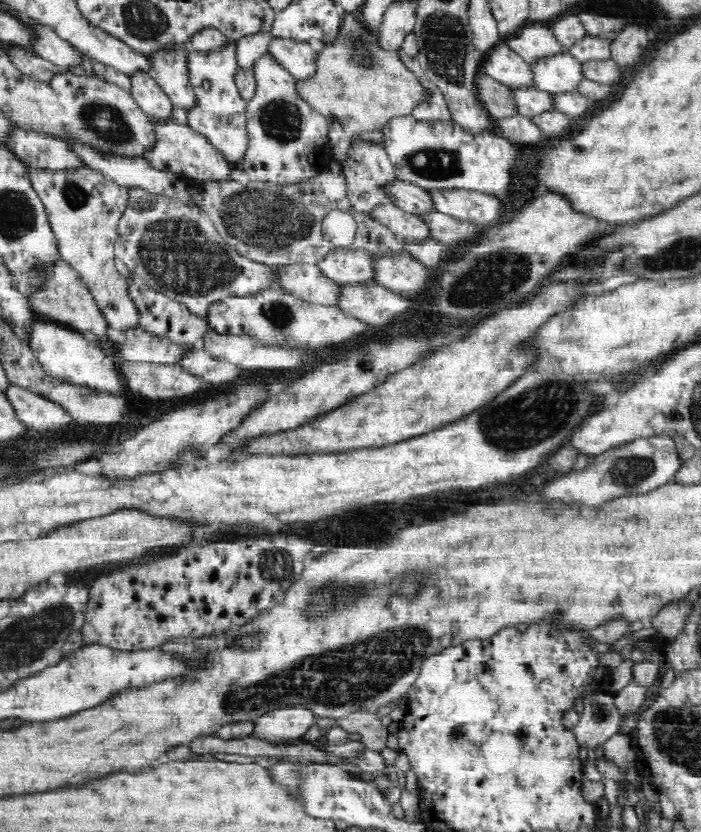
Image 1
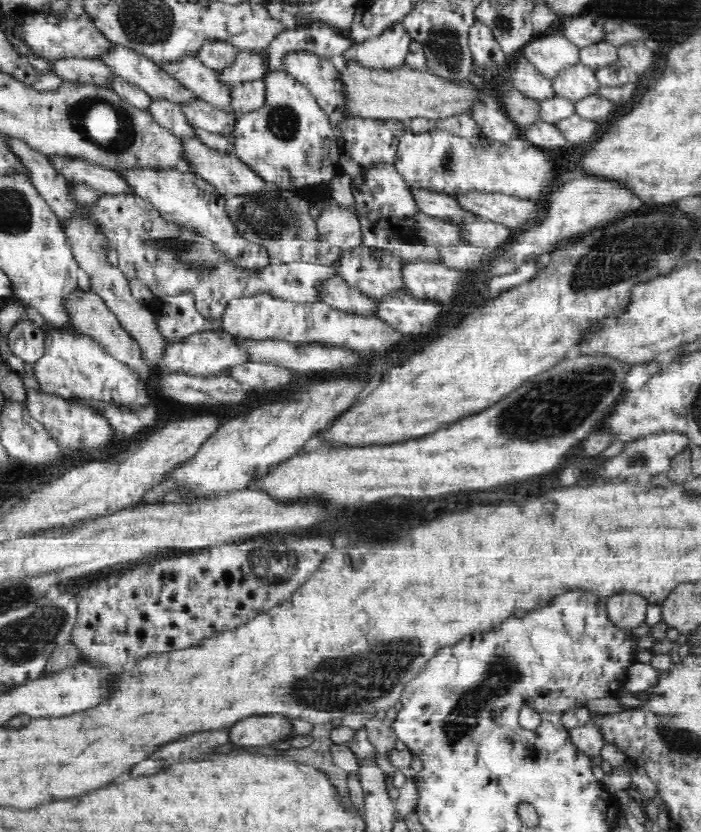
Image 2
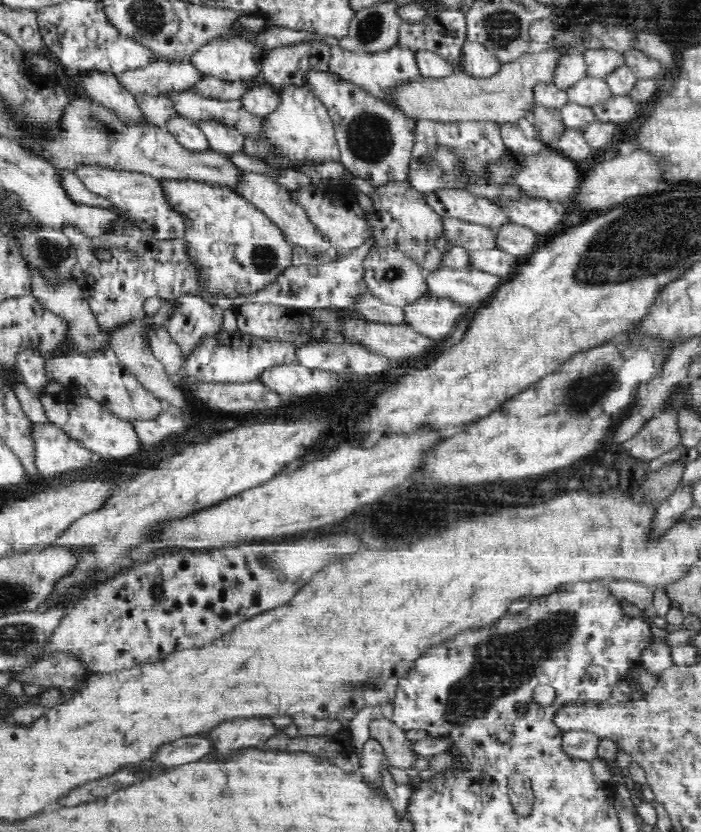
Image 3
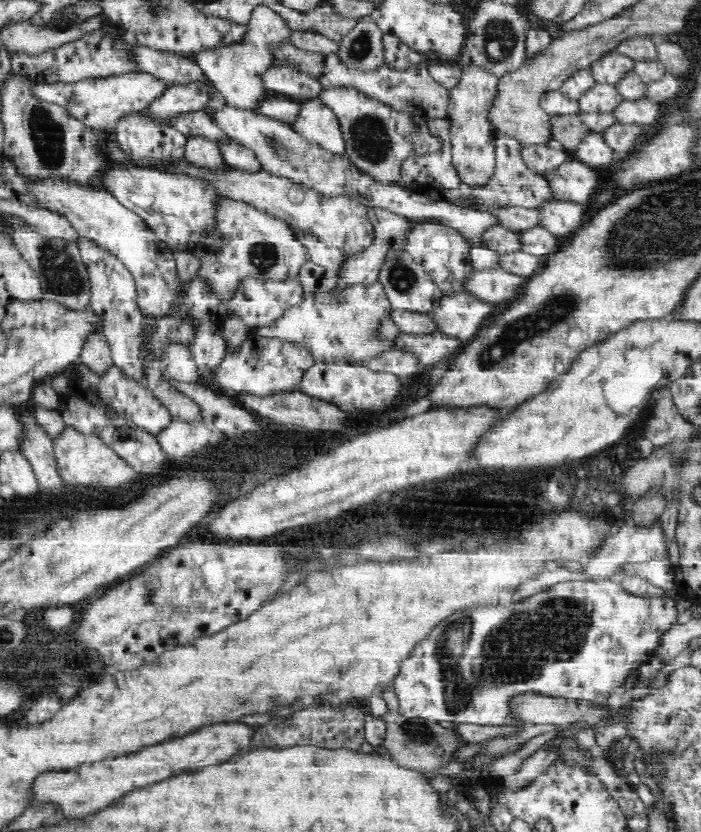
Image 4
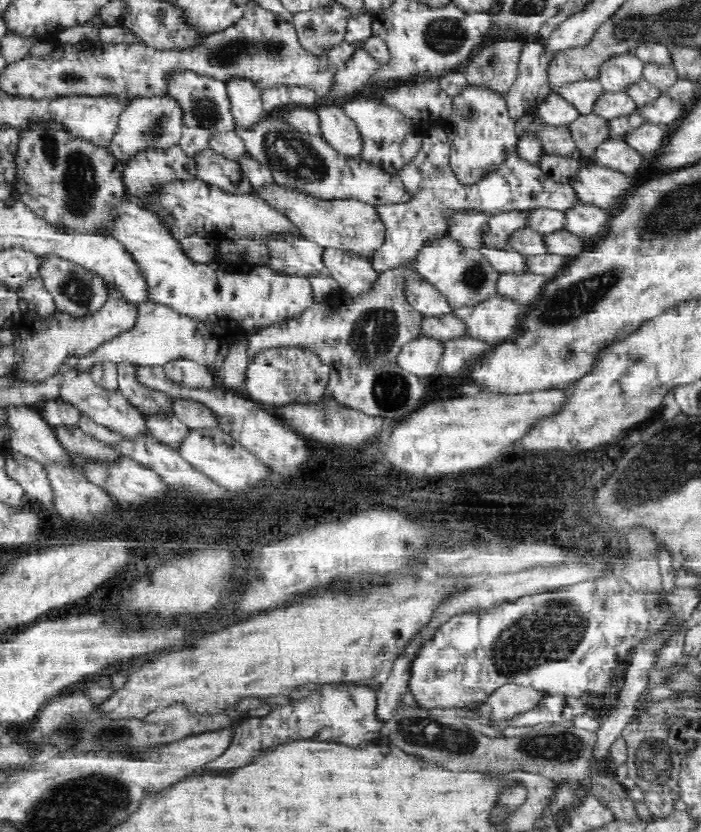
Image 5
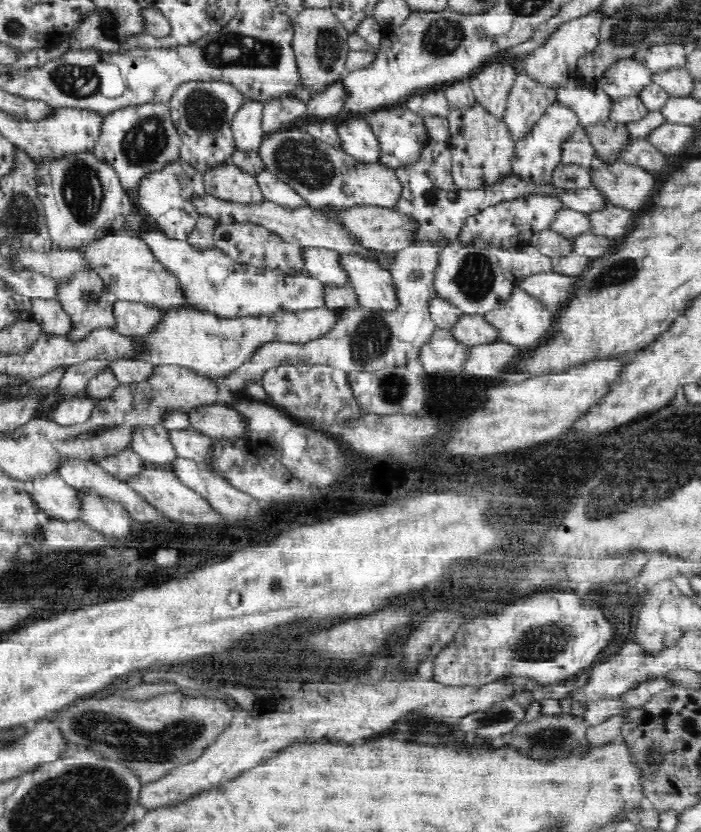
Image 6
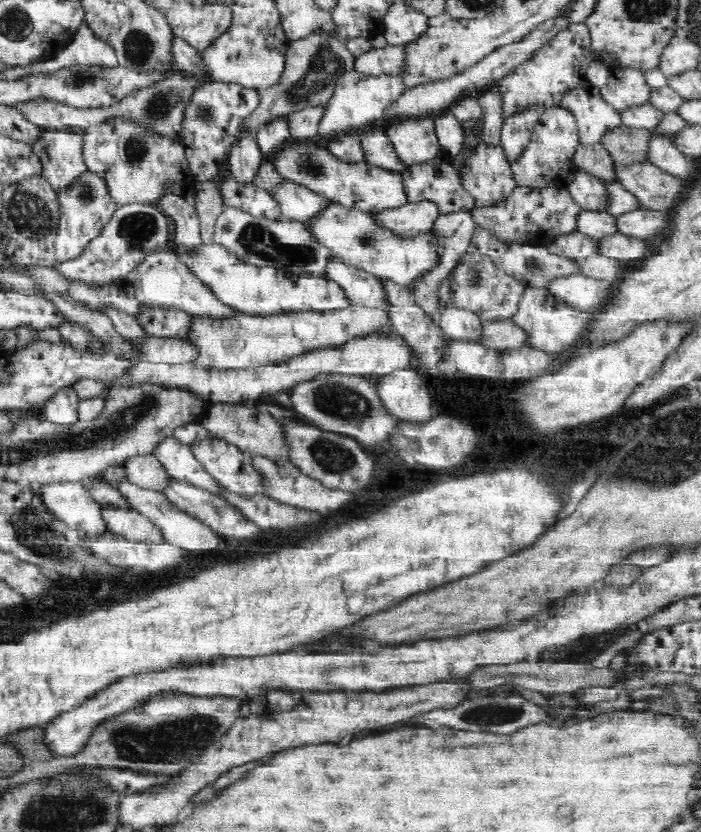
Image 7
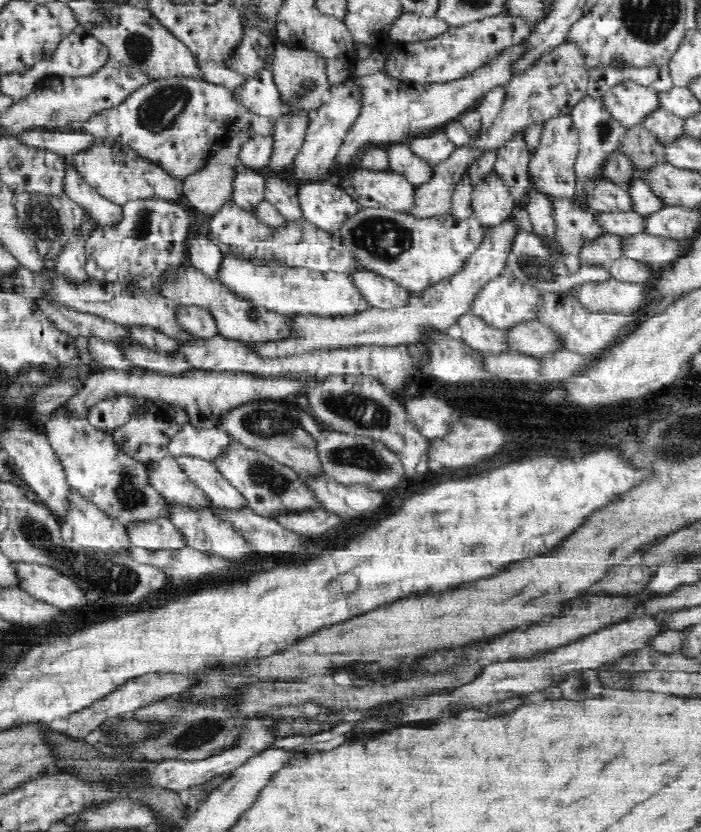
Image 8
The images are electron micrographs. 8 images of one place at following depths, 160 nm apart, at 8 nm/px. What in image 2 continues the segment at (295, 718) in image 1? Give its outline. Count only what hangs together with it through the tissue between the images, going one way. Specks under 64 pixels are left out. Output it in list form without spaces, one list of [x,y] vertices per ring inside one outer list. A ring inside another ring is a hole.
[[[279,715],[250,716],[228,728],[228,740],[235,748],[271,745],[291,736],[291,720]]]

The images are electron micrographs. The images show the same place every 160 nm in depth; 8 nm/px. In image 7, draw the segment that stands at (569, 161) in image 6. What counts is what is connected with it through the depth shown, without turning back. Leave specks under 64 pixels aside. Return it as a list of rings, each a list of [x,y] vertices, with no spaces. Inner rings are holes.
[[[602,145],[596,147],[578,146],[574,154],[574,165],[595,178],[605,182],[616,182],[617,168],[610,151]]]

